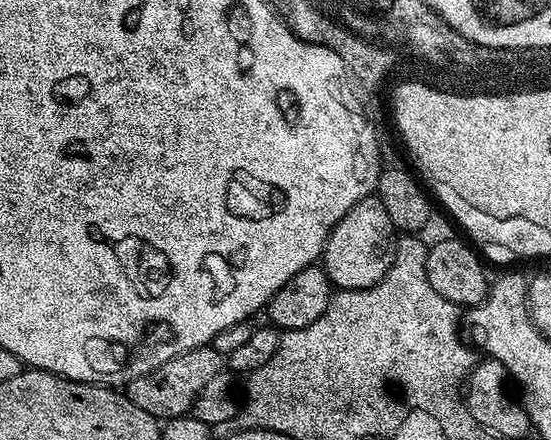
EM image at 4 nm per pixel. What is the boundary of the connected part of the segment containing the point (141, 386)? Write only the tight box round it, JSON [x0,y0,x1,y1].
[124,345,224,421]

